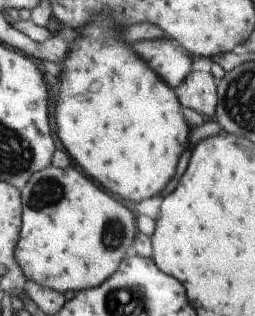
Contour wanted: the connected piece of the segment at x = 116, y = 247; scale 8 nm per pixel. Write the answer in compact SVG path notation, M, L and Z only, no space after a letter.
M52 165L40 170L21 189L21 194L24 216L21 241L16 251L18 265L21 265L28 280L35 281L42 287L60 293L74 291L75 294L100 287L118 271L128 249L135 245L139 227L134 213L74 167L62 169Z

